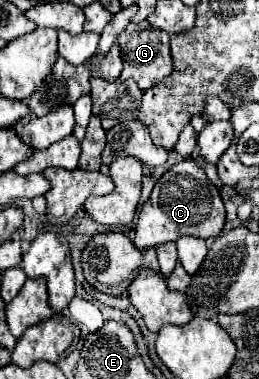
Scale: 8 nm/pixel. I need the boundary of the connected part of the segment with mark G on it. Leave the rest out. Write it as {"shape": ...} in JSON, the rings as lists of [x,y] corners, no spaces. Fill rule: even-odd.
{"shape":[[[149,21],[141,23],[131,23],[121,35],[119,35],[119,45],[121,45],[121,59],[123,59],[123,73],[121,81],[133,77],[139,87],[145,91],[163,77],[169,77],[173,71],[173,59],[169,53],[169,35],[161,29],[155,29]]]}

